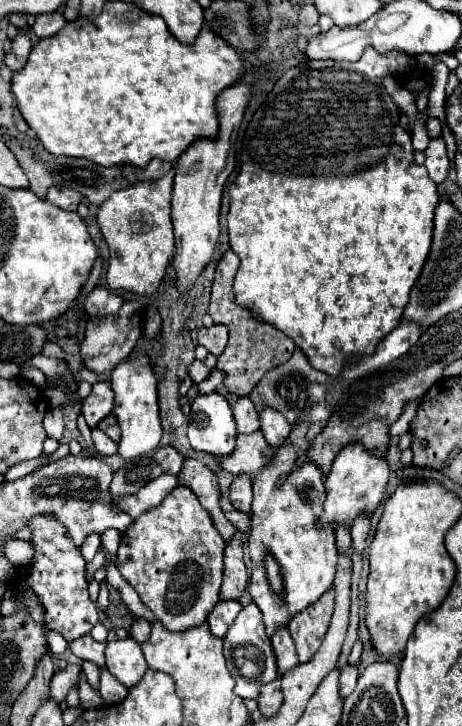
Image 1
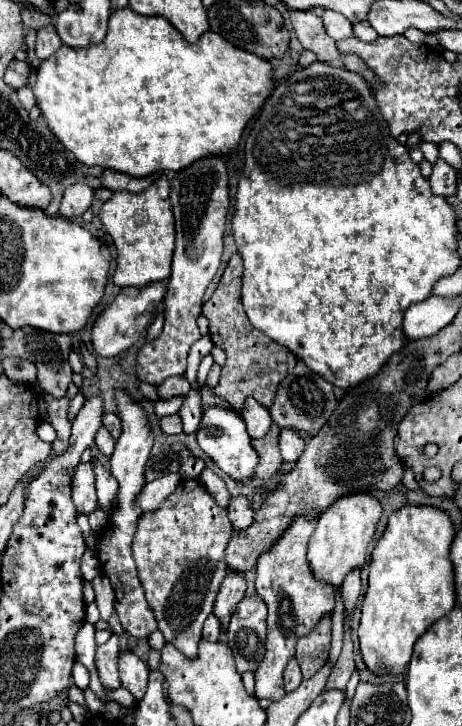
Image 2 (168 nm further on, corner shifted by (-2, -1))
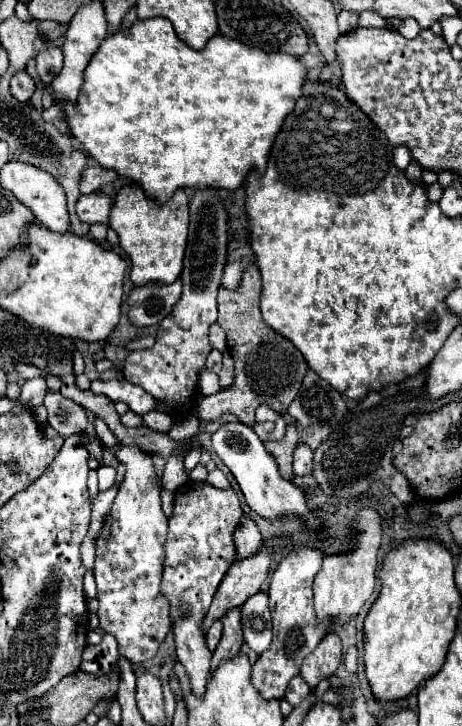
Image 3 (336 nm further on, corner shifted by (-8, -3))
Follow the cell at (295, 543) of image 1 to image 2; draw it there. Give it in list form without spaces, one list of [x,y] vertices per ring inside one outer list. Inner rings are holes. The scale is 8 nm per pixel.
[[[296,517],[296,521],[286,529],[286,533],[274,543],[274,547],[260,555],[258,559],[258,567],[256,567],[256,591],[258,595],[264,599],[266,607],[268,607],[268,629],[266,629],[266,655],[262,659],[262,663],[256,669],[256,697],[260,699],[270,699],[270,701],[278,701],[286,695],[284,685],[282,685],[282,673],[284,667],[288,665],[288,661],[294,657],[296,653],[296,641],[304,635],[308,635],[308,629],[314,629],[320,619],[328,613],[332,613],[334,609],[334,591],[330,585],[316,581],[308,569],[308,561],[306,561],[306,549],[308,549],[308,541],[310,535],[314,533],[316,521],[308,519],[308,517]]]

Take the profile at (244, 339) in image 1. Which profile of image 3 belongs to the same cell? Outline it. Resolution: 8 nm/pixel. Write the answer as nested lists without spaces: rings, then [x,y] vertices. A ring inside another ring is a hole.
[[[250,263],[240,279],[238,289],[220,287],[218,291],[218,325],[226,333],[228,353],[236,363],[234,383],[226,389],[220,389],[214,395],[204,397],[198,405],[198,417],[204,421],[218,419],[222,413],[234,413],[242,423],[254,425],[254,411],[258,405],[268,405],[278,413],[284,413],[286,407],[292,403],[298,387],[302,383],[308,365],[302,353],[274,329],[270,329],[260,315],[258,295],[260,295],[260,271],[254,263]]]

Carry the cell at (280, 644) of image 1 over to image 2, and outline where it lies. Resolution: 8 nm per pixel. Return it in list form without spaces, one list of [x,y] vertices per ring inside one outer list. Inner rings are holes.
[[[292,659],[292,661],[288,663],[288,667],[284,669],[284,689],[286,689],[286,693],[296,691],[296,689],[300,687],[300,683],[302,683],[300,665],[298,665],[296,659]]]

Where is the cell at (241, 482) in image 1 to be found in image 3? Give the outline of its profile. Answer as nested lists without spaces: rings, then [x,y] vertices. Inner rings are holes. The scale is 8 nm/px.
[[[242,515],[242,521],[238,523],[234,533],[234,543],[236,543],[238,557],[254,555],[254,551],[264,543],[258,525],[248,515]]]

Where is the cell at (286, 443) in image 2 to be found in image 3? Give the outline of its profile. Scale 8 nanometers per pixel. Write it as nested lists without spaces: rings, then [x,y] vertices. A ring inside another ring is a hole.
[[[300,443],[294,449],[294,473],[296,475],[312,473],[312,449],[304,443]]]

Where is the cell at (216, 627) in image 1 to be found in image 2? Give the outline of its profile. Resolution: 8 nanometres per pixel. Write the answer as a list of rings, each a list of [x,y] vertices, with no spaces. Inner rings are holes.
[[[208,615],[206,623],[204,623],[204,639],[206,641],[220,641],[220,621],[214,615]]]

